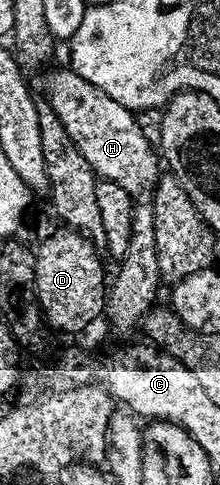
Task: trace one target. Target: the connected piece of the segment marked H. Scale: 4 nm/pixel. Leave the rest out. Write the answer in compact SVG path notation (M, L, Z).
M70 68L55 70L47 78L47 90L51 93L49 105L65 124L65 132L81 148L81 156L89 160L100 179L121 184L132 196L147 196L154 191L161 177L161 158L156 147L143 135L139 122L132 111L105 92L91 86L77 72Z

